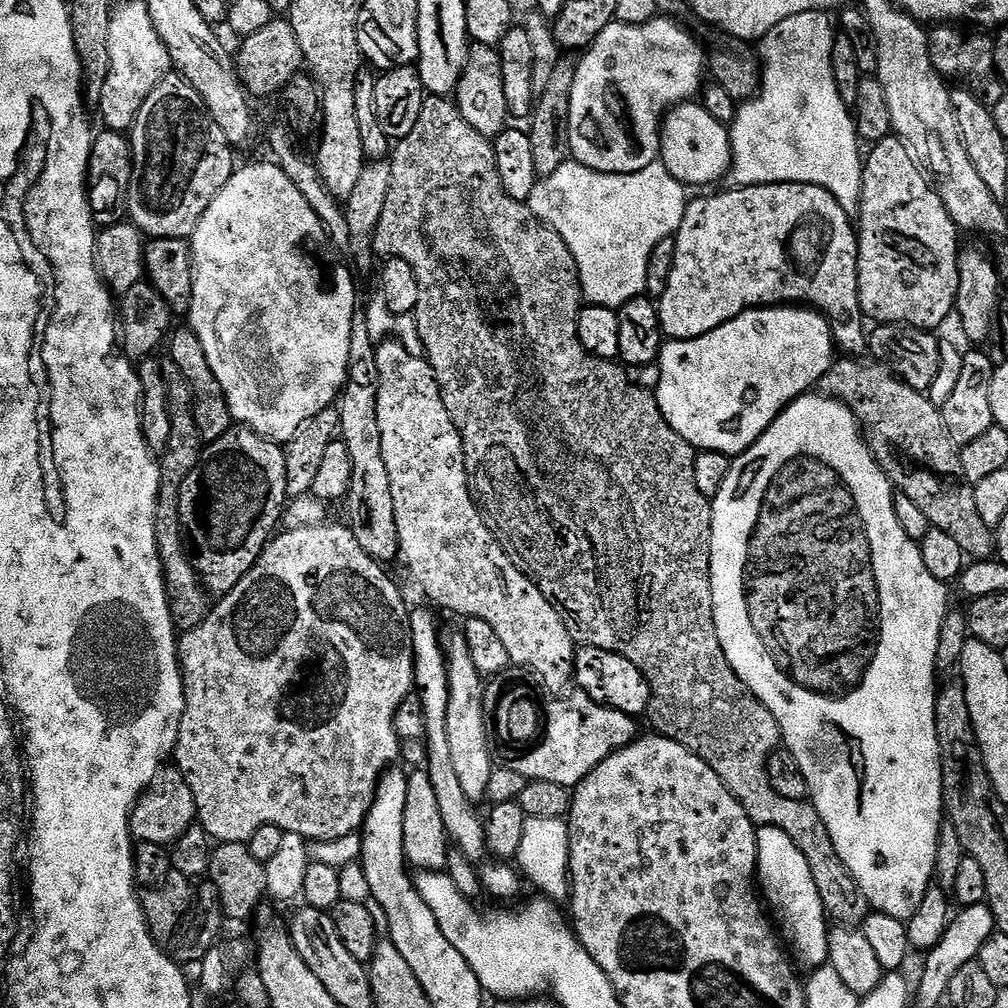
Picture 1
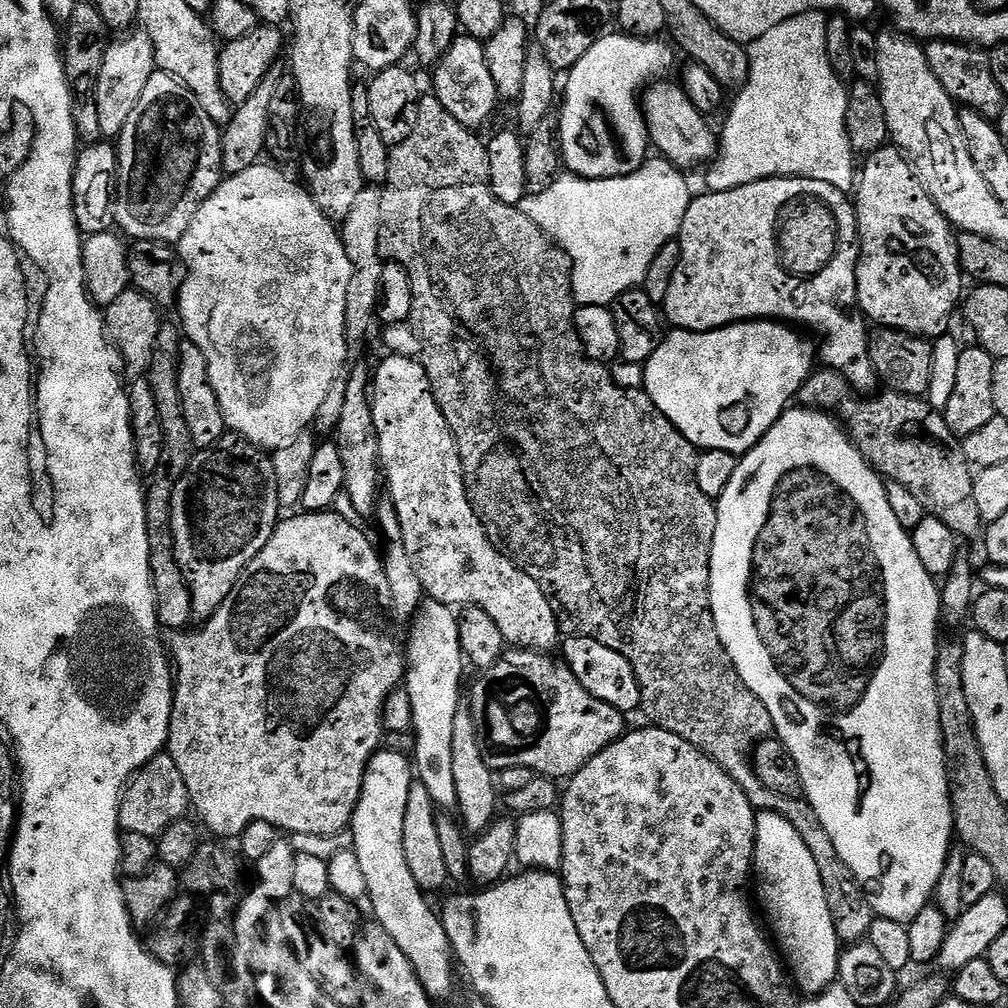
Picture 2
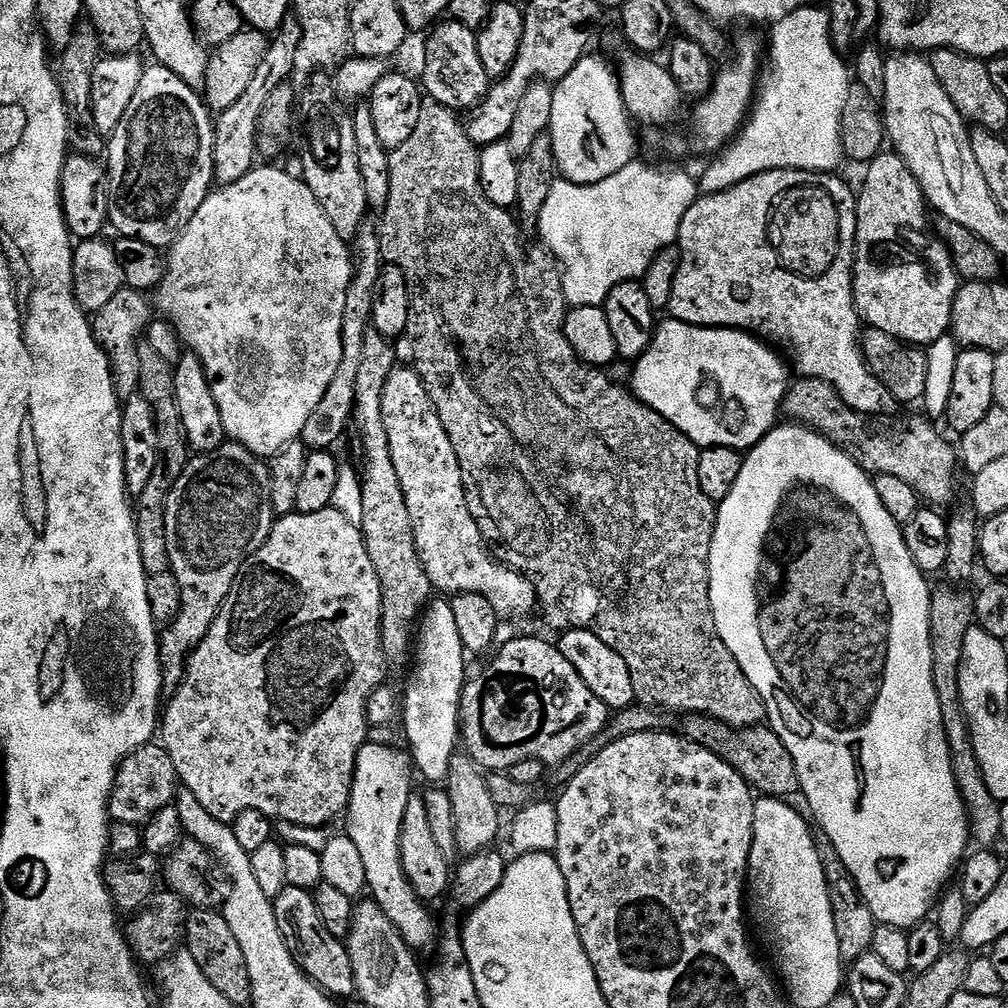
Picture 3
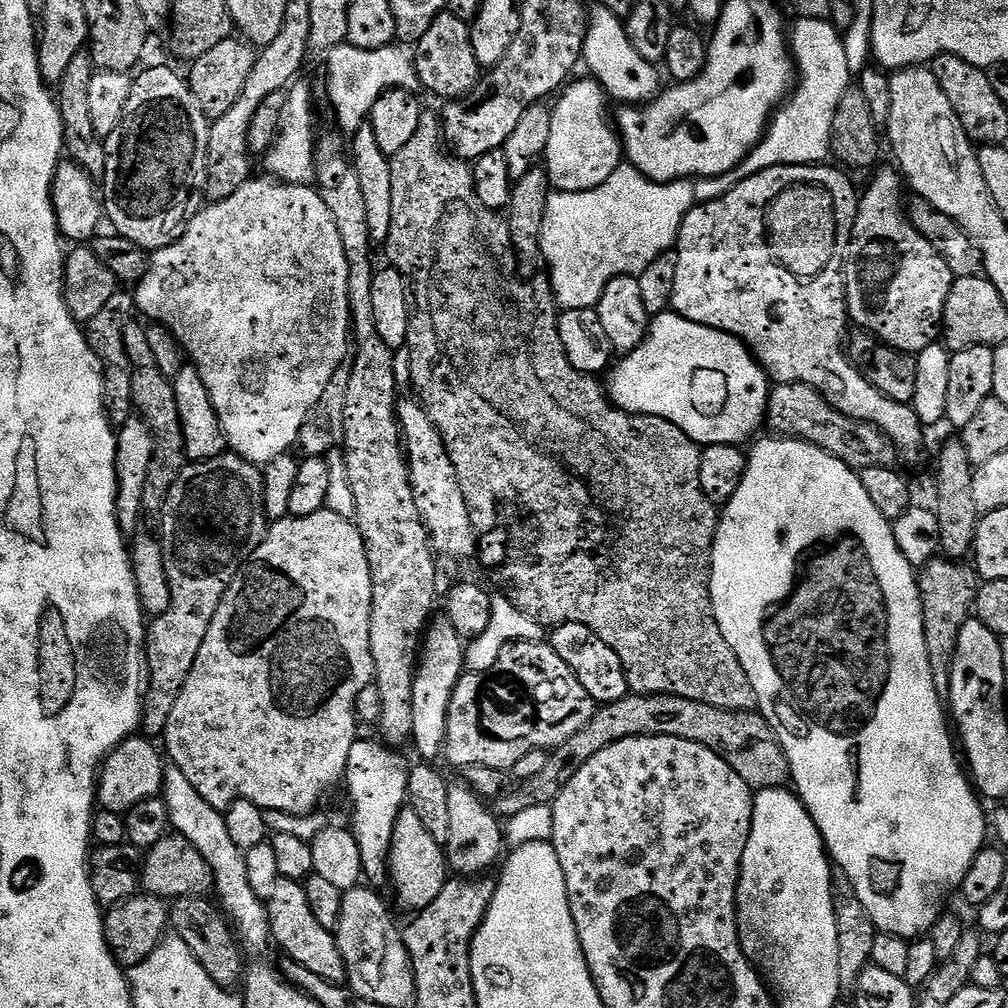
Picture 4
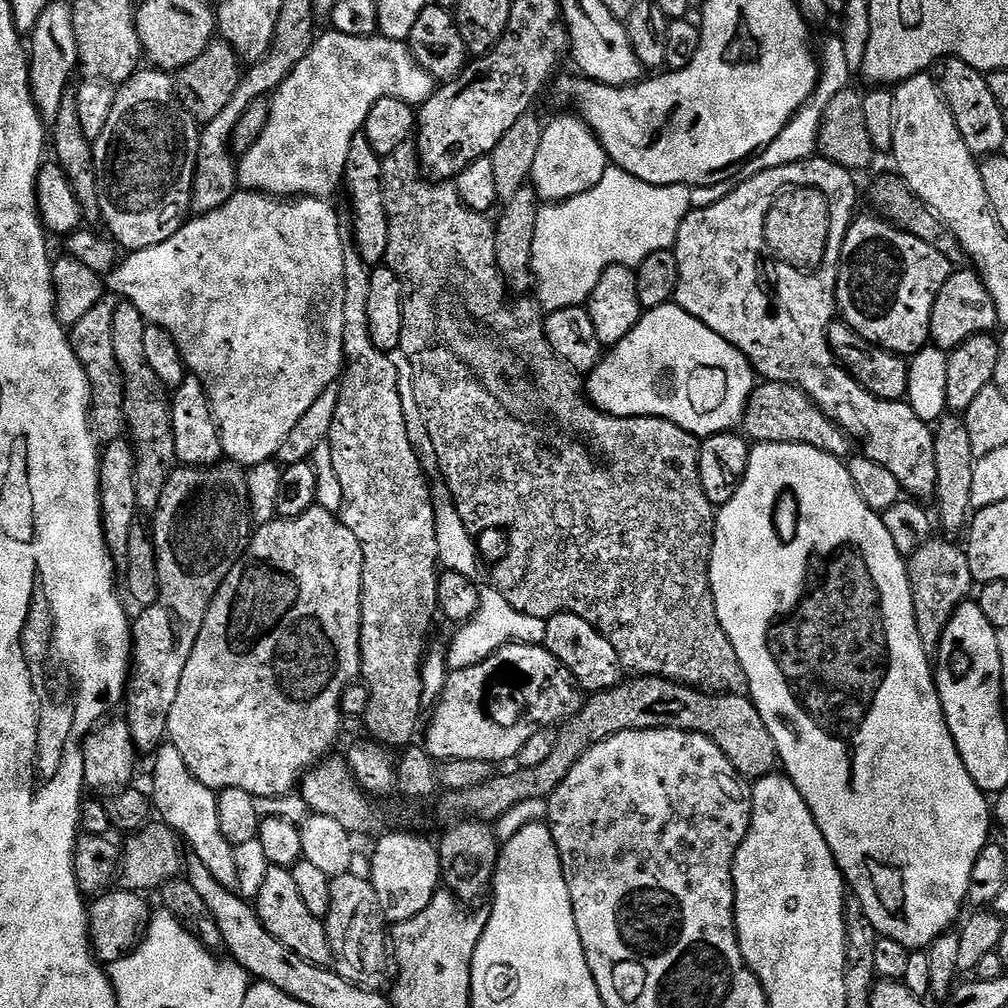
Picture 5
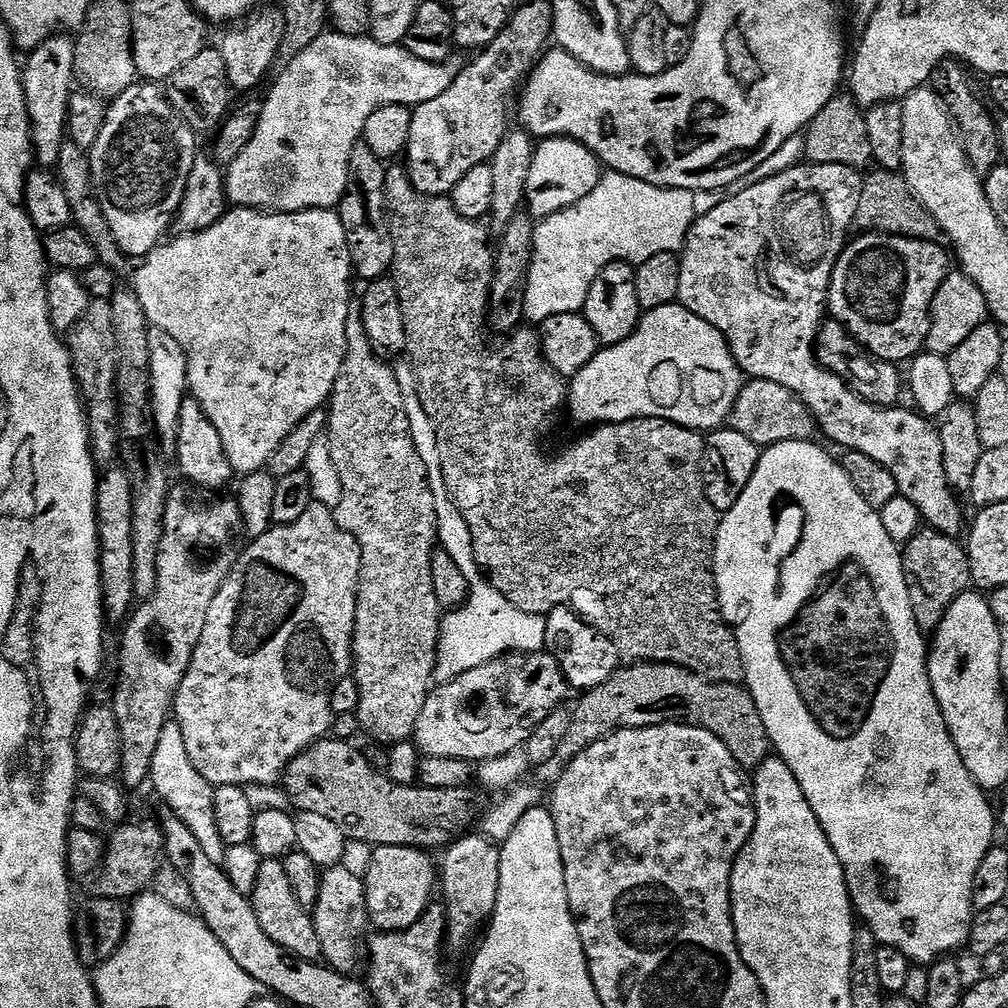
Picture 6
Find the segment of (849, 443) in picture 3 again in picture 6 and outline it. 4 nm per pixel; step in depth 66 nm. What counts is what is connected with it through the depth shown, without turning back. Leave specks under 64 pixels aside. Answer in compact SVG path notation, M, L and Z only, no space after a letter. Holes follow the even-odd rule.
M749 379L743 385L734 402L732 412L726 421L727 427L738 430L750 438L761 450L773 448L782 442L798 442L799 440L815 441L818 436L816 419L806 410L806 406L786 386L778 386L778 382Z

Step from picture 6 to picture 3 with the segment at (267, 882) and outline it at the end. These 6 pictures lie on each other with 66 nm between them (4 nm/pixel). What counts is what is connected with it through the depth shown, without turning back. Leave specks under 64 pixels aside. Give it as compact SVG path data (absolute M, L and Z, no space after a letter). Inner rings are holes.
M286 887L282 894L274 897L272 905L274 918L278 918L278 930L282 930L282 938L286 942L286 950L290 950L296 965L329 996L355 997L354 966L350 966L350 954L345 941L334 938L334 934L326 930L326 922L322 922L318 906L314 906L312 892L307 888Z

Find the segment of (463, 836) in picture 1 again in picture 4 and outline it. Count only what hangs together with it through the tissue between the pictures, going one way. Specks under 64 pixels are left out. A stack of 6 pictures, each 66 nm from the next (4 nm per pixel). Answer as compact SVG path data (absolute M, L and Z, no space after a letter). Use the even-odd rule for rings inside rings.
M440 614L429 623L418 653L418 663L416 665L416 677L414 678L414 722L411 739L416 744L416 748L421 752L423 759L428 762L435 761L435 756L441 755L446 738L446 718L450 710L450 698L454 694L454 686L458 686L462 673L465 671L464 653L466 651L466 641L460 637L458 630L454 630L454 625L450 623L448 617Z

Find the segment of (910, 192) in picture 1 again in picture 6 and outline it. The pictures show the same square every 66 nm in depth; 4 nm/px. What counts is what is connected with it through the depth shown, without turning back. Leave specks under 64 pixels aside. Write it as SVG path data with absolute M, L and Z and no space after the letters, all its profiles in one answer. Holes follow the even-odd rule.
M860 234L857 240L847 245L841 256L837 256L830 268L832 281L828 287L827 311L831 319L837 320L855 340L879 360L911 362L925 351L924 343L930 326L930 306L938 286L950 271L948 256L939 243L911 240L901 236Z

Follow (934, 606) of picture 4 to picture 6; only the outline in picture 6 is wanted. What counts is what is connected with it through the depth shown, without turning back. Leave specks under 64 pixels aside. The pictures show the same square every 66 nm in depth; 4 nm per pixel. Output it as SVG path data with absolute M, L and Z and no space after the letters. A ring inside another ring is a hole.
M924 526L918 534L914 534L914 538L910 538L908 544L903 545L902 559L914 618L921 632L931 634L942 622L944 611L952 605L954 598L969 591L972 584L967 547L959 539Z

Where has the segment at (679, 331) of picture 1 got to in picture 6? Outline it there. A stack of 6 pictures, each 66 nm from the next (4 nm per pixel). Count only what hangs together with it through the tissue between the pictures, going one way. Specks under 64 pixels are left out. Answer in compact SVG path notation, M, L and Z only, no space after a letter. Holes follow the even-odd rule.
M801 162L795 168L750 186L750 190L742 190L742 194L734 194L734 198L726 198L726 202L722 202L722 206L714 206L710 214L697 216L684 239L680 256L682 282L679 303L683 304L686 310L710 322L710 326L714 326L724 335L732 348L736 365L745 377L769 380L778 382L778 386L786 386L786 390L793 392L806 406L806 410L810 410L810 414L816 419L817 429L823 435L825 432L834 443L841 444L841 449L861 452L866 454L866 458L874 458L874 462L886 466L886 470L894 474L894 482L898 482L899 495L910 498L910 502L918 506L921 521L927 527L936 528L942 534L953 538L959 537L965 531L966 520L964 524L964 512L960 509L961 497L952 491L950 482L946 482L946 470L942 467L942 438L939 427L929 417L911 407L875 408L870 402L854 394L854 390L850 390L842 378L816 363L816 334L826 319L828 287L832 281L832 273L825 270L816 274L805 274L766 250L766 216L770 216L772 208L782 195L789 196L790 190L796 188L792 184L806 184L800 188L826 194L830 202L830 214L834 218L834 234L845 235L847 228L853 227L858 198L862 198L864 185L861 173L846 166Z

